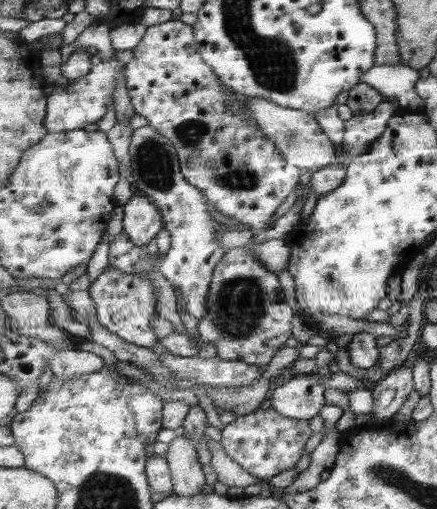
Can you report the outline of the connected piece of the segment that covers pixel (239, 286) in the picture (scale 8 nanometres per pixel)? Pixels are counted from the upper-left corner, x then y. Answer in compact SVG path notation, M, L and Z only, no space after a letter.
M233 249L217 264L210 283L208 312L198 322L198 335L216 347L216 355L227 361L256 365L260 372L294 336L295 311L285 301L285 291L276 273L261 263L249 249Z

